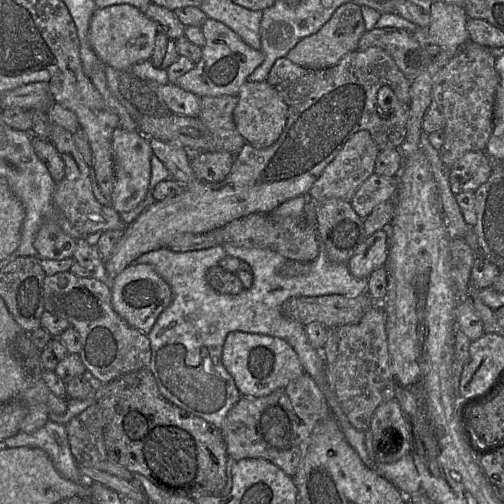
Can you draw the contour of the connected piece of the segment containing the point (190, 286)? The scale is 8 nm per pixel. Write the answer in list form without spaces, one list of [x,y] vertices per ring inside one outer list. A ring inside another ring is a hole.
[[[321,240],[318,256],[305,263],[308,265],[306,272],[296,276],[282,276],[280,270],[287,260],[289,259],[266,248],[225,244],[187,252],[161,248],[144,253],[132,263],[150,265],[172,291],[171,303],[147,334],[151,348],[148,369],[154,375],[160,393],[168,401],[221,430],[228,412],[242,397],[222,362],[225,340],[234,331],[268,335],[286,341],[312,379],[325,369],[322,351],[316,350],[309,343],[304,325],[282,313],[282,305],[295,297],[357,297],[367,293],[368,278],[354,277],[346,263],[331,262]],[[227,255],[246,262],[253,270],[252,286],[244,288],[237,295],[219,294],[206,281],[206,271],[218,265]]]

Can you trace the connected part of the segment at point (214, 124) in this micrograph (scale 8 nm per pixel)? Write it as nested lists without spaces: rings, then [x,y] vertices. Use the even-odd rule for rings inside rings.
[[[238,95],[202,96],[200,101],[198,118],[214,137],[214,151],[229,152],[236,156],[246,144],[233,119]]]

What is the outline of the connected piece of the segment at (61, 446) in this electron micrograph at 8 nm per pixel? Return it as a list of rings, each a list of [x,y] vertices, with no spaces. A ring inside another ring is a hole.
[[[49,420],[43,427],[34,432],[18,432],[4,440],[9,448],[40,448],[48,453],[56,470],[66,479],[83,482],[81,473],[69,445],[66,426]]]

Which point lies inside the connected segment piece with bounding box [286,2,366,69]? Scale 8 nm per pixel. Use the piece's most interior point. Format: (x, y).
(340, 35)

